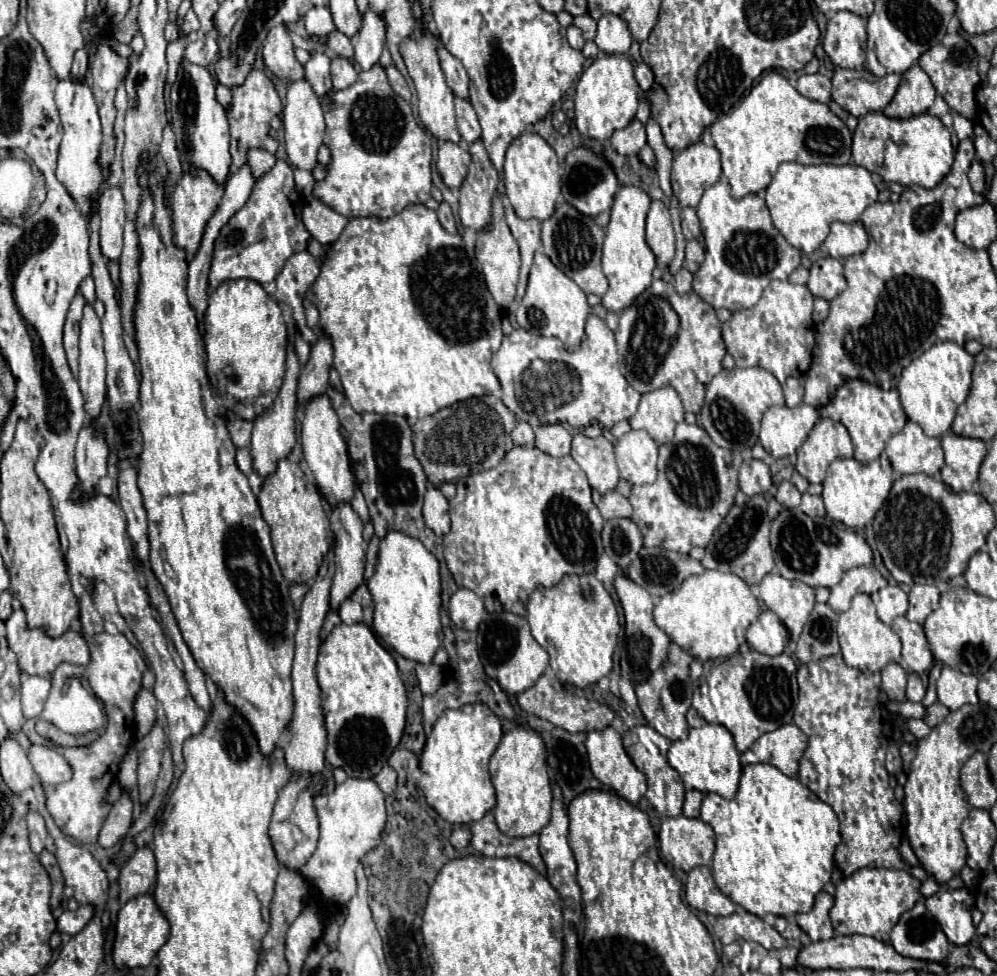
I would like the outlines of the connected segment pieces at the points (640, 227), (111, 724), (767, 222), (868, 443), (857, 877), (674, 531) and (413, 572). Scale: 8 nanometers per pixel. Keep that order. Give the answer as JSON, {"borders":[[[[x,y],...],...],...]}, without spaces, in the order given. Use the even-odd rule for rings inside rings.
{"borders":[[[[621,185],[613,207],[611,207],[611,221],[605,231],[603,243],[603,273],[609,281],[609,291],[603,295],[603,305],[607,311],[621,311],[629,307],[637,295],[641,295],[653,281],[655,269],[655,255],[645,243],[645,217],[651,205],[651,197],[635,187],[635,185]]],[[[117,633],[117,635],[95,635],[89,639],[89,651],[91,651],[91,661],[85,667],[85,677],[93,689],[93,693],[103,701],[105,705],[105,713],[107,713],[107,727],[105,733],[85,745],[85,747],[59,747],[55,743],[51,743],[49,739],[37,735],[35,731],[35,719],[29,719],[23,725],[23,733],[35,743],[35,745],[47,745],[49,749],[61,753],[69,765],[73,767],[75,775],[71,781],[61,783],[61,785],[47,785],[45,793],[47,793],[47,809],[51,813],[51,817],[55,819],[55,823],[59,825],[59,829],[73,837],[79,843],[97,843],[97,835],[99,829],[105,821],[105,813],[109,813],[109,805],[103,803],[103,797],[109,789],[109,785],[113,783],[117,771],[119,771],[119,761],[121,757],[127,753],[129,743],[133,741],[133,701],[135,701],[135,693],[141,689],[141,677],[143,671],[147,669],[141,653],[125,639],[125,635]]],[[[721,177],[715,185],[705,189],[705,193],[697,205],[697,215],[699,215],[701,231],[705,237],[705,261],[693,275],[693,291],[701,297],[701,301],[711,305],[713,309],[725,307],[731,313],[749,309],[761,299],[763,289],[773,279],[785,281],[801,265],[801,251],[795,249],[793,245],[789,245],[783,235],[779,235],[779,231],[775,229],[775,225],[771,221],[771,213],[767,209],[765,199],[755,193],[745,195],[741,199],[733,199],[729,181],[725,177]]],[[[849,379],[845,381],[845,385],[841,385],[837,389],[837,393],[831,397],[831,401],[823,407],[819,407],[821,417],[829,417],[833,421],[839,421],[847,427],[853,445],[855,445],[855,459],[857,461],[873,461],[877,459],[883,449],[885,443],[899,433],[905,423],[907,423],[907,415],[899,403],[899,393],[897,389],[881,389],[877,385],[871,385],[867,381],[861,379]]],[[[857,869],[833,885],[833,907],[829,911],[831,923],[839,935],[867,935],[881,943],[889,943],[889,933],[899,917],[913,909],[921,881],[903,869]]],[[[679,423],[675,429],[673,441],[665,443],[659,447],[659,477],[651,485],[637,485],[631,489],[629,501],[633,505],[633,515],[631,519],[639,525],[645,547],[661,547],[677,553],[689,553],[693,547],[705,547],[717,525],[725,519],[725,513],[731,509],[735,501],[735,493],[739,491],[737,483],[737,469],[733,467],[731,451],[721,449],[711,441],[711,437],[701,429],[699,425],[689,425],[689,423]]],[[[389,533],[379,545],[379,561],[375,575],[367,583],[373,595],[373,631],[401,657],[431,663],[443,643],[443,629],[439,621],[441,611],[441,581],[439,561],[425,545],[403,533]]]]}

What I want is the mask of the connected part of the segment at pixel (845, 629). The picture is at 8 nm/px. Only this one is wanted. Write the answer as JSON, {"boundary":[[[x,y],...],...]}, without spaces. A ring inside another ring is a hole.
{"boundary":[[[859,593],[857,597],[853,597],[851,607],[839,613],[837,635],[839,635],[843,659],[849,667],[855,667],[861,671],[881,671],[887,663],[899,661],[901,657],[901,641],[897,633],[877,617],[875,605],[871,597],[865,593]]]}

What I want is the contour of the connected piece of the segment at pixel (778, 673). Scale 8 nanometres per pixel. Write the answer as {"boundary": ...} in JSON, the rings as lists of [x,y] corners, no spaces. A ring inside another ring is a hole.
{"boundary":[[[757,651],[735,653],[717,665],[693,693],[693,707],[707,723],[727,727],[737,743],[737,751],[747,751],[763,733],[793,721],[797,705],[797,665],[787,655],[761,655]]]}

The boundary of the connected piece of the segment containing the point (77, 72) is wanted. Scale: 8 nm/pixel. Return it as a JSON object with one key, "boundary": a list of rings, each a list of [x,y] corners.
{"boundary":[[[87,49],[77,51],[77,53],[75,53],[75,59],[73,59],[73,75],[75,75],[75,77],[85,77],[85,73],[87,73],[87,65],[89,65]]]}

